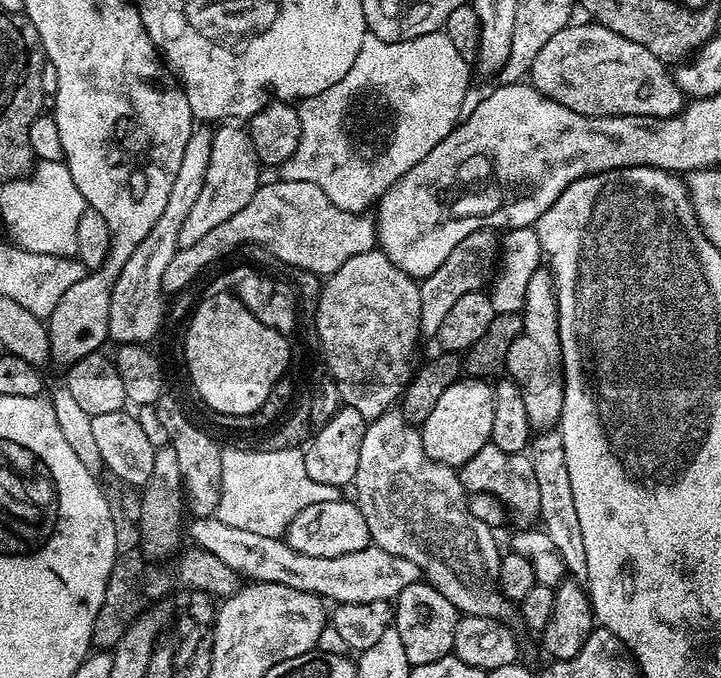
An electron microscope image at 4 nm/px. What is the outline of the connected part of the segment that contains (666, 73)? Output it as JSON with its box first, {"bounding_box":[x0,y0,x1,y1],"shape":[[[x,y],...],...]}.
{"bounding_box":[530,22,684,116],"shape":[[[572,22],[560,30],[542,47],[534,58],[530,71],[530,83],[546,98],[587,116],[676,116],[684,109],[684,91],[676,85],[675,75],[659,56],[650,54],[646,46],[614,34],[606,26],[595,22]]]}

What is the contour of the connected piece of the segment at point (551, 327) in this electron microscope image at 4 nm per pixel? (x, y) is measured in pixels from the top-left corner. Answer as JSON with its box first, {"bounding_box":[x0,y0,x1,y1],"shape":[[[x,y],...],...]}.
{"bounding_box":[507,270,564,430],"shape":[[[537,270],[526,288],[522,309],[524,325],[520,336],[508,351],[507,375],[520,388],[526,402],[528,423],[536,430],[552,430],[559,425],[564,402],[564,377],[560,358],[560,330],[556,327],[556,294],[552,277],[547,271]]]}

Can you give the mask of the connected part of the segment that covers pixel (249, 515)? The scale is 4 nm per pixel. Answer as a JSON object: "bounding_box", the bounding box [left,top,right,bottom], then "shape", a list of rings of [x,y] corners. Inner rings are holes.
{"bounding_box":[215,446,341,537],"shape":[[[235,446],[225,447],[220,454],[220,496],[215,515],[228,526],[253,531],[267,537],[283,537],[294,515],[314,502],[341,499],[341,489],[322,486],[306,474],[303,449],[290,448],[279,452],[243,452]]]}

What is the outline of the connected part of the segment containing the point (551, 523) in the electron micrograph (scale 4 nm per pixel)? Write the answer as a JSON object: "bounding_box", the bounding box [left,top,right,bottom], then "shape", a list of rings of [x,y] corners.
{"bounding_box":[531,434,587,585],"shape":[[[540,434],[531,441],[532,465],[538,478],[540,495],[539,523],[545,534],[558,546],[562,560],[567,568],[567,575],[577,584],[587,585],[586,546],[582,543],[582,526],[578,526],[578,510],[574,510],[574,498],[570,490],[570,474],[566,470],[566,454],[559,434]]]}

